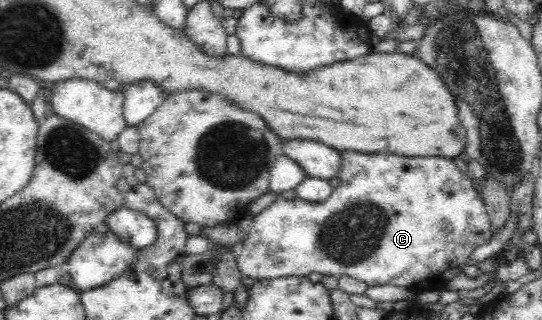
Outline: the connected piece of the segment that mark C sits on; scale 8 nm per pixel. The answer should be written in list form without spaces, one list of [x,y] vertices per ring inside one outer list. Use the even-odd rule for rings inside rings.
[[[343,151],[340,153],[342,161],[338,174],[340,185],[332,190],[330,197],[322,203],[312,203],[295,198],[284,200],[281,197],[265,208],[260,214],[253,216],[250,224],[250,231],[242,245],[236,252],[236,261],[241,274],[255,280],[276,279],[285,276],[303,276],[307,277],[311,272],[319,272],[323,276],[350,276],[361,282],[365,282],[367,287],[383,286],[383,284],[393,284],[403,286],[412,290],[415,295],[422,291],[442,291],[449,280],[455,278],[465,264],[469,262],[469,256],[482,244],[490,241],[493,234],[492,226],[489,220],[489,213],[485,208],[484,200],[480,191],[474,187],[473,179],[463,173],[455,165],[453,159],[440,156],[428,157],[406,157],[395,153],[362,153],[353,151]]]

